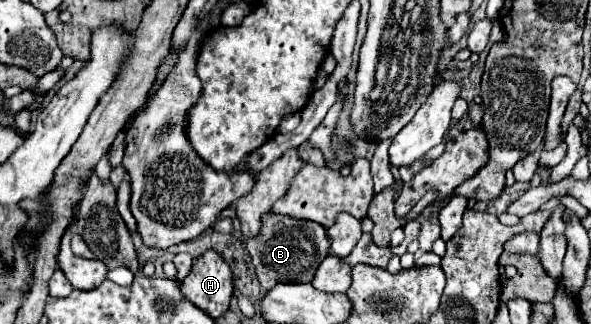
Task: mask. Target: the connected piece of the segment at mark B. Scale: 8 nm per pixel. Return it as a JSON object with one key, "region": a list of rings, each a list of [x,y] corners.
{"region":[[[264,215],[260,233],[248,239],[246,247],[264,291],[270,291],[276,283],[310,283],[318,265],[326,255],[330,255],[330,241],[322,225],[314,225],[314,221],[294,221],[292,217],[278,215]]]}

